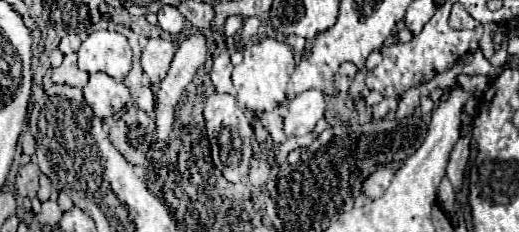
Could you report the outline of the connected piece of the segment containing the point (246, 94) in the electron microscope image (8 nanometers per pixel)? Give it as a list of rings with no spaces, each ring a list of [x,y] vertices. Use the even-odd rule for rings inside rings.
[[[262,38],[244,48],[244,60],[234,66],[232,80],[238,90],[238,102],[242,108],[250,108],[254,112],[270,112],[286,98],[286,86],[290,74],[294,72],[294,50],[280,40]]]

